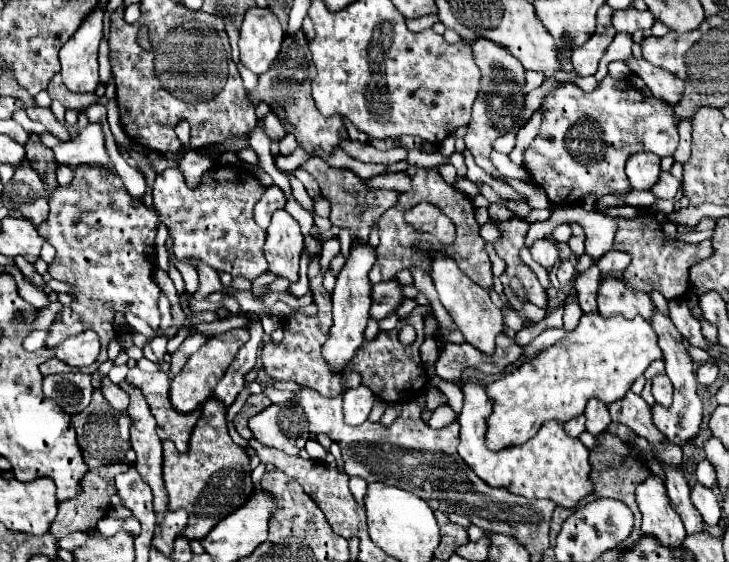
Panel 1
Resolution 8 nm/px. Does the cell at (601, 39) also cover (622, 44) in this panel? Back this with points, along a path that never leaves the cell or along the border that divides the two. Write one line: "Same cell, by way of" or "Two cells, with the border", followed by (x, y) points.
Two cells, with the border (594, 76), (597, 72), (602, 57), (607, 52), (608, 47), (611, 45), (615, 35), (618, 32)

